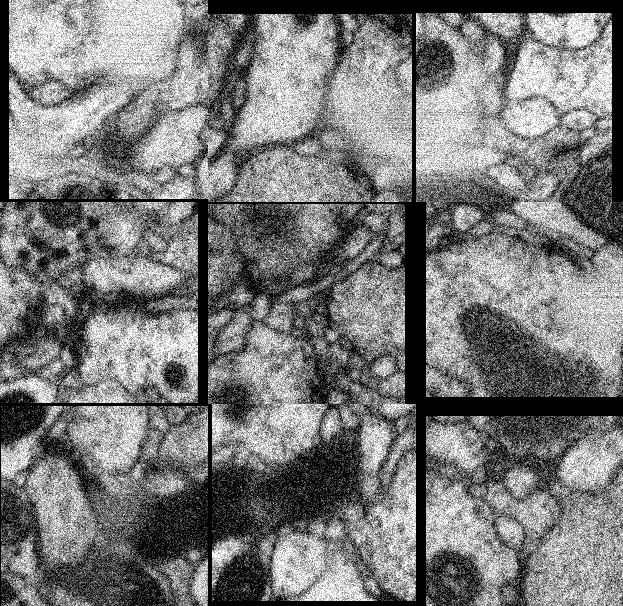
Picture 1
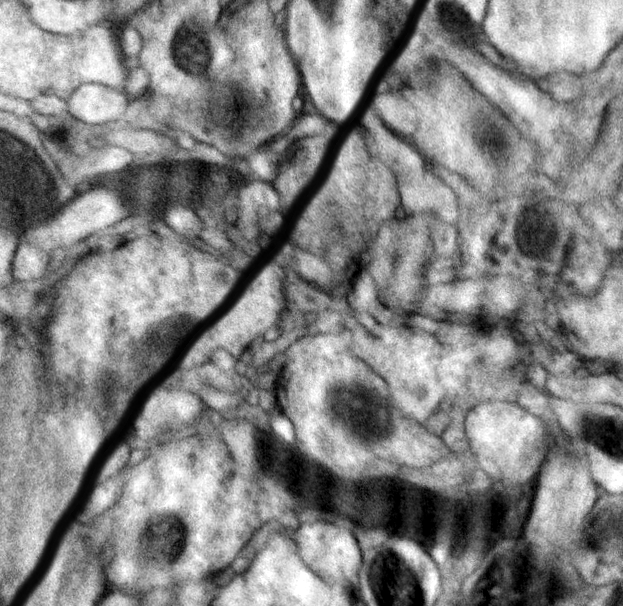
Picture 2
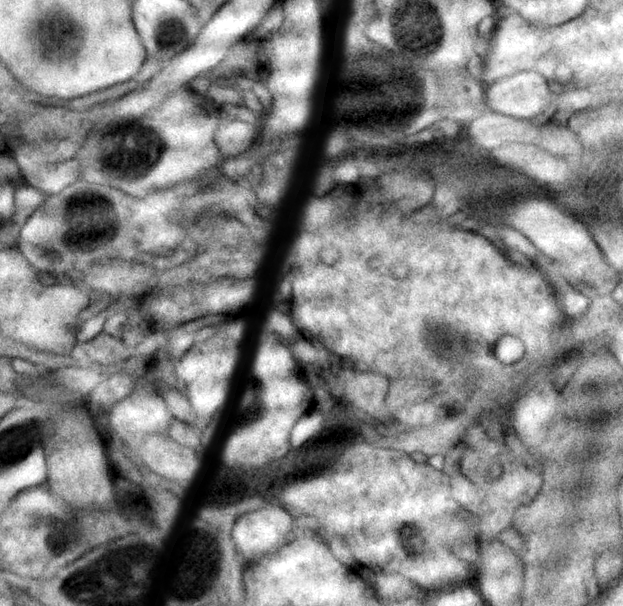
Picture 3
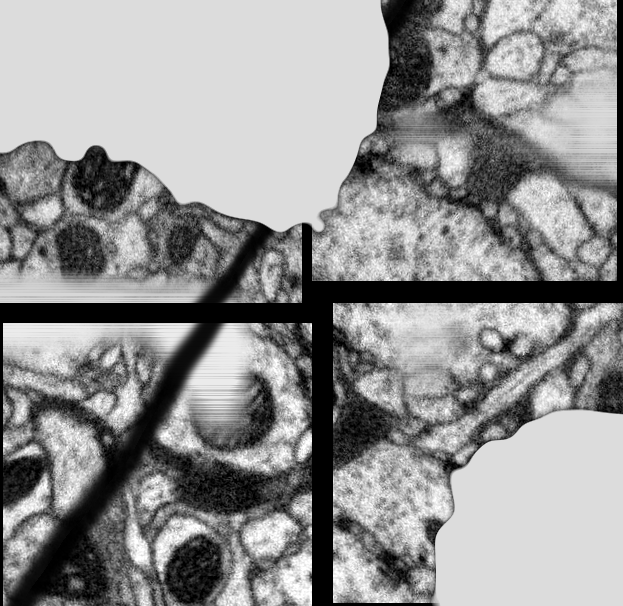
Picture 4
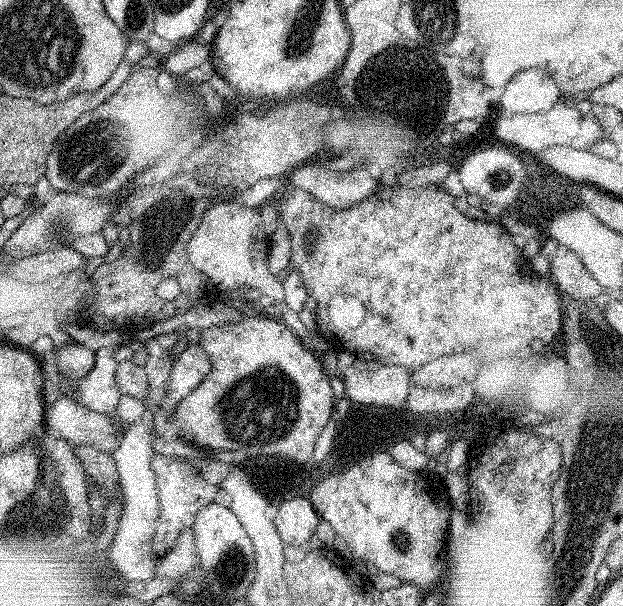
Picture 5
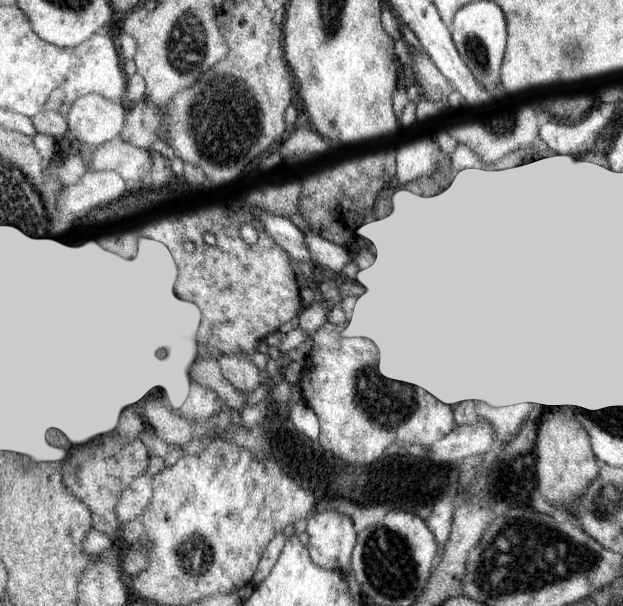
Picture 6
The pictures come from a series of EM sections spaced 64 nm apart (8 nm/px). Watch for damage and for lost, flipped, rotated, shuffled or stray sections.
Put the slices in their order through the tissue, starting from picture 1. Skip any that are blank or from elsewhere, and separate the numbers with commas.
1, 2, 6, 3, 4, 5

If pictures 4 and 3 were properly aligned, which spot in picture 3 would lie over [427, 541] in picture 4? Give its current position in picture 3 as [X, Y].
[393, 544]

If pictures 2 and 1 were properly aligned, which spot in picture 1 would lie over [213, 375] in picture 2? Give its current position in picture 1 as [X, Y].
[392, 384]

